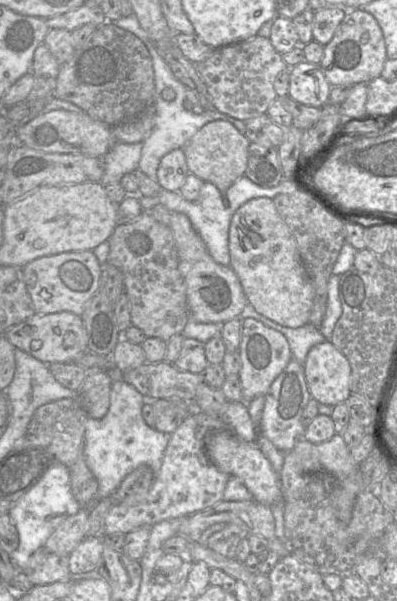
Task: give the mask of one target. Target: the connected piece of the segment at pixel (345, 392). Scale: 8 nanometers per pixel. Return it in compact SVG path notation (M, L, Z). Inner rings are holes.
M330 340L309 350L303 370L311 397L318 403L335 407L350 396L350 364Z

